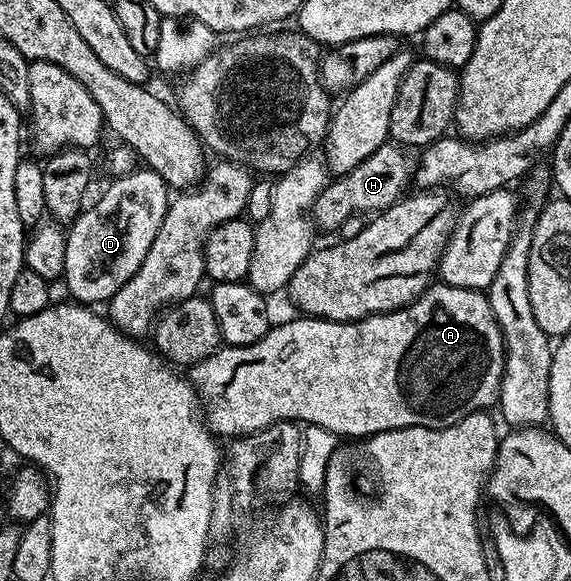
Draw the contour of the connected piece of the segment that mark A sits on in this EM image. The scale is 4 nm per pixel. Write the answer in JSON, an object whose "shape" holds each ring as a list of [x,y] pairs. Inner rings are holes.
{"shape":[[[441,281],[431,282],[430,288],[416,301],[412,301],[406,307],[395,311],[385,311],[379,315],[369,315],[363,319],[353,319],[351,323],[334,323],[330,319],[315,319],[313,317],[297,317],[287,323],[271,326],[268,334],[260,337],[247,347],[219,346],[204,361],[193,364],[189,368],[188,378],[197,391],[201,406],[204,408],[204,422],[215,436],[241,437],[255,435],[266,427],[271,427],[279,420],[297,421],[302,425],[313,425],[328,429],[334,435],[362,435],[369,437],[378,435],[381,431],[395,431],[405,427],[447,427],[456,425],[464,417],[468,417],[477,411],[486,411],[493,408],[498,401],[498,390],[502,380],[504,369],[504,341],[498,328],[496,317],[492,313],[492,305],[489,298],[481,291],[453,287]]]}

